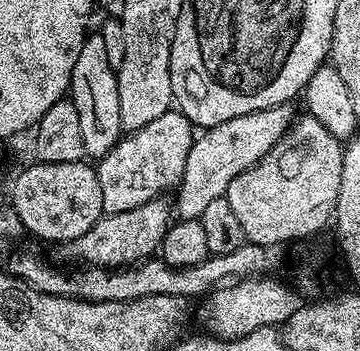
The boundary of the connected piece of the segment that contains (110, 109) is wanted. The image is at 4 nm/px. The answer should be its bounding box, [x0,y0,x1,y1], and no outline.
[69,32,124,160]

